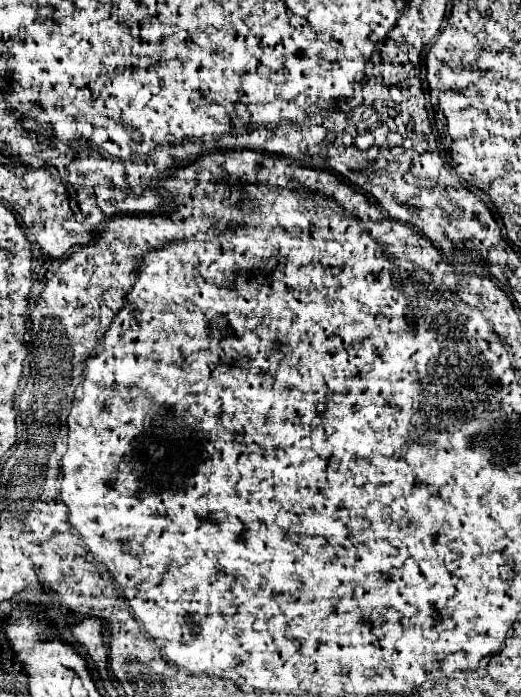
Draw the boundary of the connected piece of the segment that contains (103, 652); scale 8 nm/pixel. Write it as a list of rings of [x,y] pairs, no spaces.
[[[83,619],[71,625],[71,633],[79,645],[87,649],[87,655],[95,661],[97,671],[105,673],[107,665],[107,647],[103,643],[103,625],[99,619]]]

